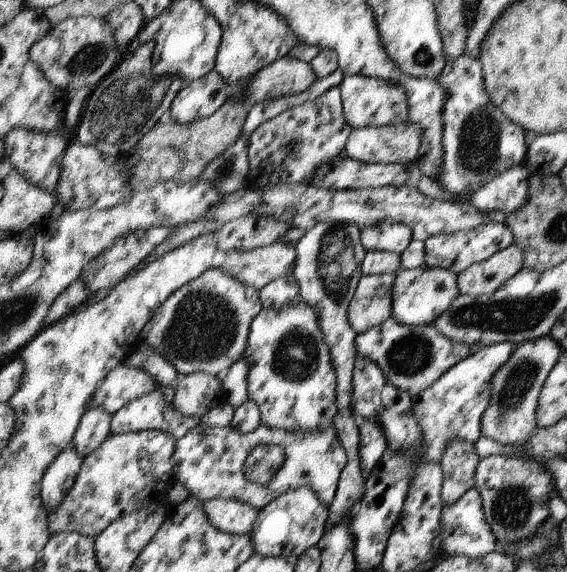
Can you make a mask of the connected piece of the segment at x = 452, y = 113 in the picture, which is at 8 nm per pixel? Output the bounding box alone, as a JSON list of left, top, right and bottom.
[435,54,529,203]

